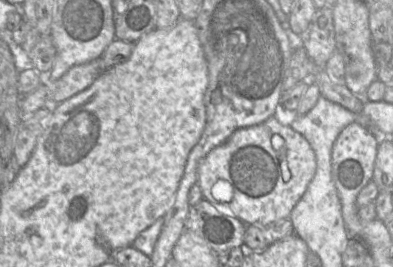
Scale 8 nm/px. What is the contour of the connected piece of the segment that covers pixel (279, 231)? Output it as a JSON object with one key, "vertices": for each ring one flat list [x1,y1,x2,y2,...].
{"vertices":[[282,219,264,226,246,226,244,248,246,251,262,251,274,242,295,234,291,220]]}

